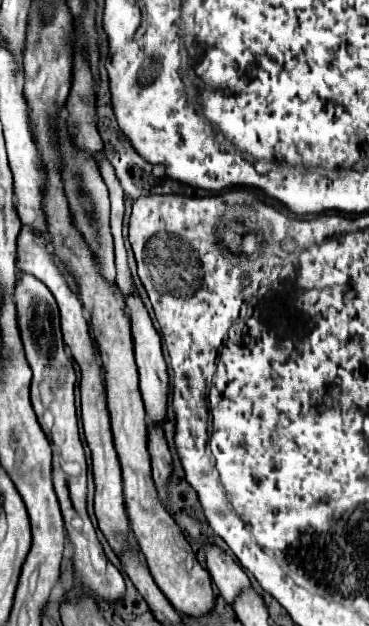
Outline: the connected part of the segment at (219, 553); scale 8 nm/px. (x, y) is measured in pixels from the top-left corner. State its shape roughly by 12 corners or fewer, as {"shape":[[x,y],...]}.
{"shape":[[204,542],[206,568],[226,602],[250,586],[222,548]]}

